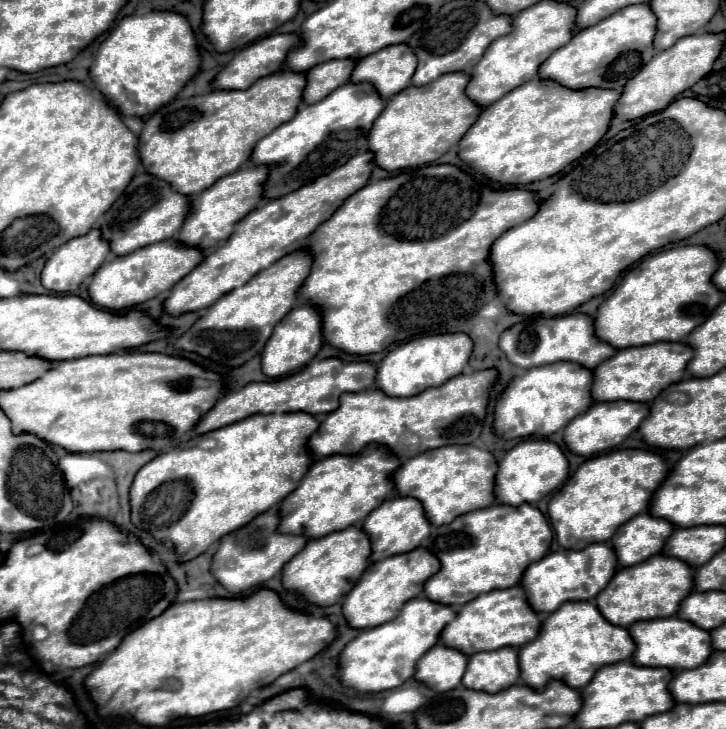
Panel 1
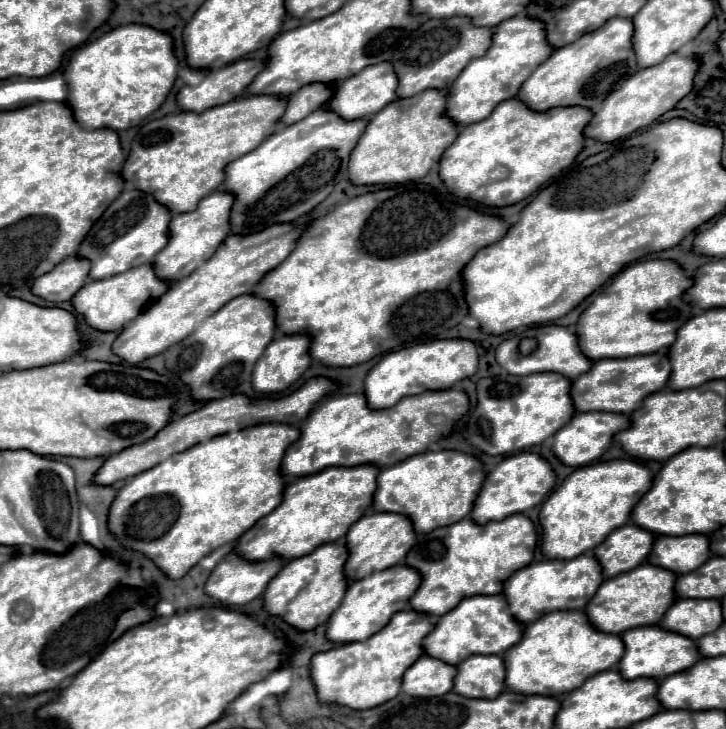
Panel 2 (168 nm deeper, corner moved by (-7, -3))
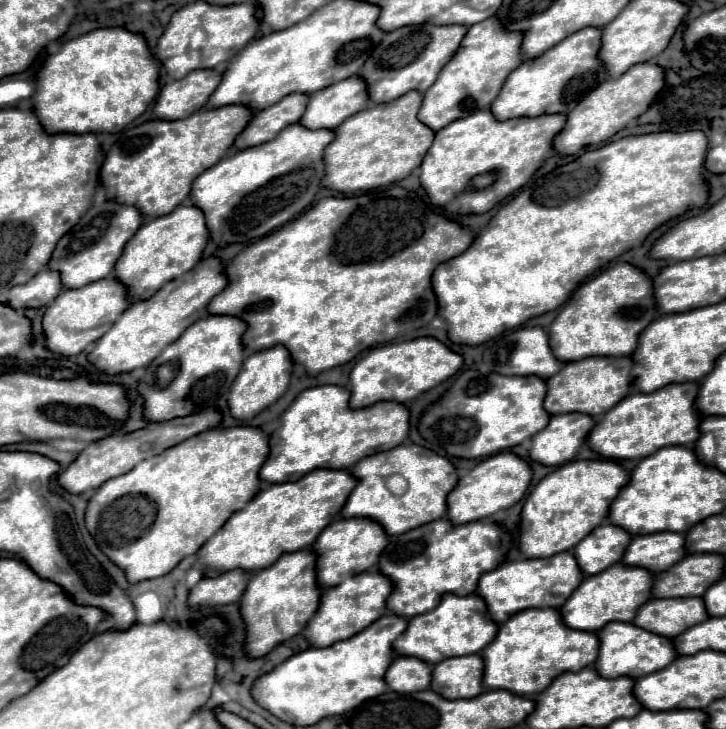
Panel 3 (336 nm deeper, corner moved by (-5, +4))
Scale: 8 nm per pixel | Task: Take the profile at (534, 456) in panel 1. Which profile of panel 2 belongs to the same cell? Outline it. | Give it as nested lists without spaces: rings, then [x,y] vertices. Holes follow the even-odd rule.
[[[529,451],[509,455],[493,471],[485,475],[485,481],[473,503],[471,519],[475,523],[489,523],[489,521],[505,519],[515,513],[523,513],[535,505],[541,505],[543,499],[553,489],[553,485],[555,485],[555,473],[541,455]]]

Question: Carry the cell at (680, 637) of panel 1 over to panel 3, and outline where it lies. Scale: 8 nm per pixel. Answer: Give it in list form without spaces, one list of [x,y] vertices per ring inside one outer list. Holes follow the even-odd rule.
[[[631,622],[607,624],[597,634],[601,640],[601,646],[599,646],[599,658],[595,662],[595,670],[605,678],[619,678],[619,676],[641,678],[641,676],[647,676],[649,672],[657,672],[657,670],[669,666],[677,658],[677,650],[673,648],[671,638],[653,634]]]

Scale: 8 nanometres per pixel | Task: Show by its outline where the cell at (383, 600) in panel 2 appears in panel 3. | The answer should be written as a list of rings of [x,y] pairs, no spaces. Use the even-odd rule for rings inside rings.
[[[379,570],[361,572],[333,588],[327,588],[325,596],[321,596],[321,608],[317,616],[309,622],[309,628],[305,630],[307,640],[311,642],[311,646],[325,648],[337,640],[347,640],[349,636],[355,636],[363,628],[373,624],[373,620],[389,612],[387,598],[391,596],[391,592],[393,592],[393,582],[389,580],[389,576],[385,576]]]

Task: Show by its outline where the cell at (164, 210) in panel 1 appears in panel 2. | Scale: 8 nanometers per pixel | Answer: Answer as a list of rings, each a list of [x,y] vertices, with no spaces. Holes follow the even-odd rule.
[[[125,189],[111,207],[95,221],[95,227],[87,233],[87,239],[83,239],[77,257],[91,261],[91,279],[107,279],[113,275],[119,275],[127,269],[151,263],[155,255],[167,245],[167,223],[171,221],[171,213],[167,207],[157,203],[151,195],[137,191],[137,189]]]

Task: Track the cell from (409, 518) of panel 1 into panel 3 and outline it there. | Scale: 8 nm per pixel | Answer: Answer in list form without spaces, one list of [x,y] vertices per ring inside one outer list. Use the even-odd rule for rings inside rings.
[[[337,518],[337,520],[333,520],[333,524],[329,524],[329,528],[325,528],[325,532],[321,532],[317,542],[313,544],[313,548],[317,548],[317,552],[321,552],[321,584],[325,584],[325,588],[329,588],[333,584],[341,584],[341,580],[355,576],[357,572],[375,568],[379,564],[379,556],[387,548],[389,540],[391,538],[385,532],[385,528],[373,518]]]

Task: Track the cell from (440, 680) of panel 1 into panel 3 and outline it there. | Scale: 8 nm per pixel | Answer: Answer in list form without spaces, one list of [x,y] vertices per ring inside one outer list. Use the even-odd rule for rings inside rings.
[[[397,656],[385,674],[385,682],[395,692],[419,692],[431,686],[433,666],[415,656]]]

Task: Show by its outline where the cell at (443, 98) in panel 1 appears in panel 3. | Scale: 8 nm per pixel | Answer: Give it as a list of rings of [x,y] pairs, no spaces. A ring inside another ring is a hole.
[[[411,90],[385,104],[371,104],[335,128],[335,140],[325,148],[325,184],[337,192],[367,192],[407,178],[421,166],[435,132],[417,118],[423,94]]]

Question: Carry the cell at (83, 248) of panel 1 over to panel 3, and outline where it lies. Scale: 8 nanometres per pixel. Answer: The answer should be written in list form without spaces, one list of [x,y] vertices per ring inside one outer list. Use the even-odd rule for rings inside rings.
[[[45,268],[37,276],[33,276],[33,280],[29,280],[27,284],[11,288],[9,298],[5,302],[17,310],[39,308],[51,304],[61,290],[63,290],[61,274],[53,272],[51,268]]]

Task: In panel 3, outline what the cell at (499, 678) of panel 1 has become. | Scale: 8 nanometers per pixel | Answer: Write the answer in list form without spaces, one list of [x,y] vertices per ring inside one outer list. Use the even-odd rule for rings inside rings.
[[[481,654],[447,658],[433,666],[431,688],[441,696],[453,696],[453,700],[457,696],[473,698],[483,692],[483,674],[485,660]]]

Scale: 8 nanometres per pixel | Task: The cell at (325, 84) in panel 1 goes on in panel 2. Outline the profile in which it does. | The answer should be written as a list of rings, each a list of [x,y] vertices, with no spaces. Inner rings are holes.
[[[311,83],[307,87],[301,87],[295,91],[295,95],[289,95],[287,107],[283,117],[279,119],[281,125],[297,123],[299,119],[305,119],[311,111],[321,109],[333,95],[333,89],[325,83]]]

